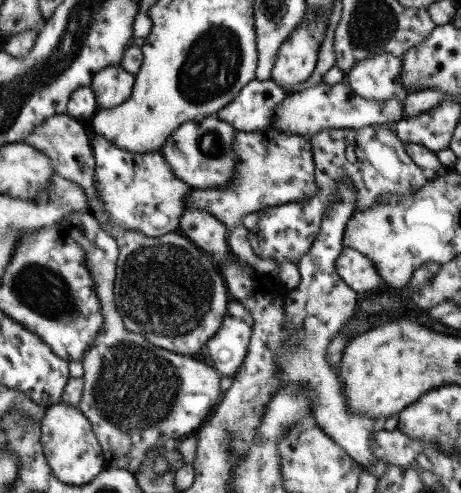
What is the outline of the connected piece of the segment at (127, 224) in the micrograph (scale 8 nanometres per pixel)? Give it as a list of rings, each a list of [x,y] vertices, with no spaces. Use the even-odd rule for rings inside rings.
[[[98,134],[92,138],[91,148],[95,158],[94,180],[98,186],[98,198],[114,224],[146,236],[179,232],[186,194],[192,187],[174,175],[160,150],[146,153],[126,151]]]

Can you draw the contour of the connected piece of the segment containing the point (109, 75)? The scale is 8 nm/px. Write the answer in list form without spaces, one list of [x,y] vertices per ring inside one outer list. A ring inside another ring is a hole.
[[[121,65],[110,66],[96,72],[89,87],[94,91],[98,108],[114,108],[130,98],[135,76]]]

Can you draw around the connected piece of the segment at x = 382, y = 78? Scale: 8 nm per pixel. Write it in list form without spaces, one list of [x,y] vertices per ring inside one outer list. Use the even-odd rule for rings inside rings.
[[[382,53],[360,60],[346,76],[352,90],[361,97],[388,100],[404,89],[401,82],[402,64],[402,58]]]

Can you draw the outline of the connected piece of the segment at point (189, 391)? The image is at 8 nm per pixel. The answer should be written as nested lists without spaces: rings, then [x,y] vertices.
[[[74,212],[66,218],[65,224],[70,231],[70,238],[78,242],[78,246],[86,253],[86,265],[94,279],[94,289],[102,303],[104,315],[104,326],[100,328],[94,344],[87,348],[81,360],[84,368],[84,390],[78,408],[96,434],[104,452],[106,467],[120,468],[136,474],[150,448],[173,443],[182,436],[192,436],[209,419],[223,394],[220,388],[221,376],[201,357],[186,356],[154,346],[142,335],[126,330],[114,302],[114,281],[119,257],[116,239],[100,227],[100,221],[90,212]]]

